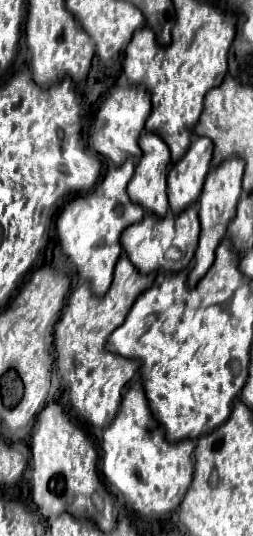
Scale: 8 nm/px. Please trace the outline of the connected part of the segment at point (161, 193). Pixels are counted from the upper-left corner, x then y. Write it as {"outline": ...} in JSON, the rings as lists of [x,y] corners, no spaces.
{"outline":[[[144,131],[140,135],[142,159],[128,183],[128,195],[146,211],[162,217],[168,213],[166,173],[170,165],[170,149],[158,133]]]}

